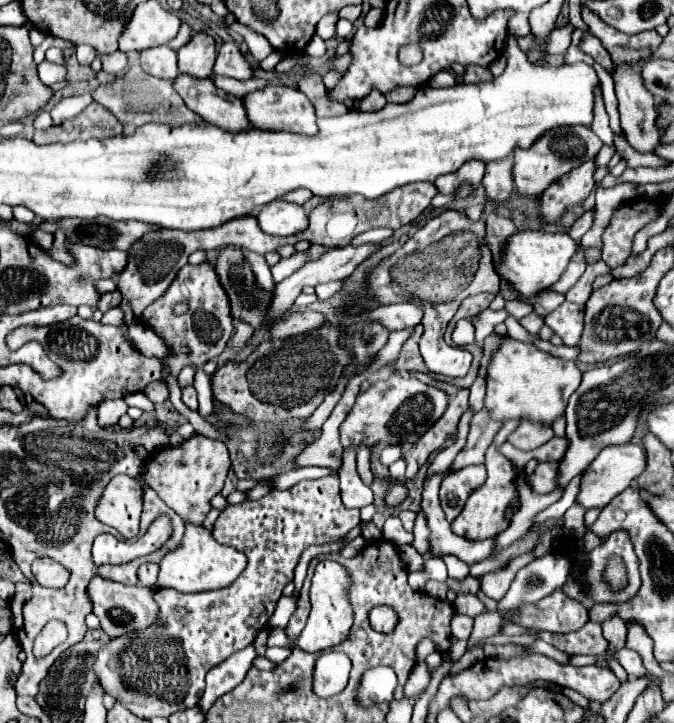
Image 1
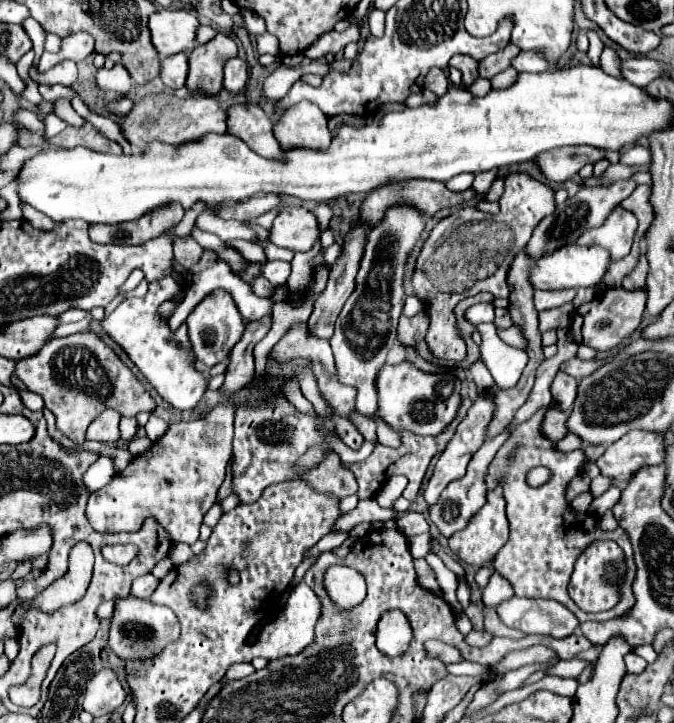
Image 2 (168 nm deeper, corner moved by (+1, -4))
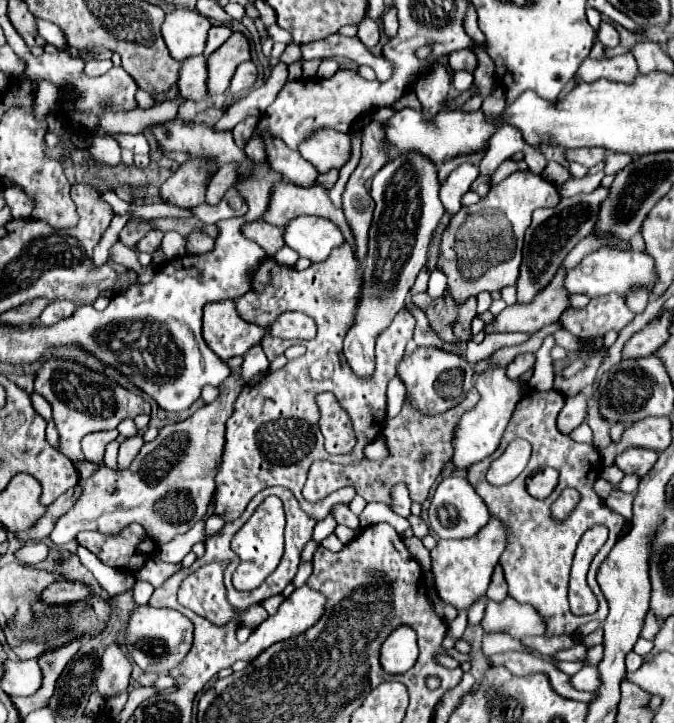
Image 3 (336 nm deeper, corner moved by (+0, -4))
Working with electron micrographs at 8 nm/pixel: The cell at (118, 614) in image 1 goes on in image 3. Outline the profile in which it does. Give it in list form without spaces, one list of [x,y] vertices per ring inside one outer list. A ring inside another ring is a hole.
[[[136,606],[130,612],[126,626],[126,650],[132,660],[146,672],[162,674],[174,668],[192,646],[192,622],[180,614],[178,610],[168,608],[152,608],[152,606]]]

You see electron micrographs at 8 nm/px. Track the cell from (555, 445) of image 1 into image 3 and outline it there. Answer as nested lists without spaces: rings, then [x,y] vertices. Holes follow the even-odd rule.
[[[584,422],[584,424],[580,424],[580,426],[570,434],[570,438],[572,438],[574,442],[584,442],[584,444],[588,444],[588,442],[592,442],[592,430],[590,430],[590,426]]]

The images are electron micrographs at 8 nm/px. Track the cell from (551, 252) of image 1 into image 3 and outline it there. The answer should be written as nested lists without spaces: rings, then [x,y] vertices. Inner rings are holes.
[[[600,248],[588,256],[582,258],[582,262],[576,268],[566,270],[564,288],[572,294],[586,294],[590,298],[596,298],[600,294],[616,292],[620,296],[626,296],[628,290],[636,286],[650,288],[654,282],[654,268],[652,258],[646,252],[634,252],[634,250],[618,250],[618,248]]]

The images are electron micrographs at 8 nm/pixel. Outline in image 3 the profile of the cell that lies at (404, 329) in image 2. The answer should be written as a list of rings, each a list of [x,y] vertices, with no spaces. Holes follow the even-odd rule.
[[[426,292],[412,296],[412,302],[426,312],[430,328],[444,342],[468,342],[472,338],[470,324],[476,316],[476,298],[468,298],[466,304],[456,306],[456,302],[444,294],[440,300],[432,300]]]

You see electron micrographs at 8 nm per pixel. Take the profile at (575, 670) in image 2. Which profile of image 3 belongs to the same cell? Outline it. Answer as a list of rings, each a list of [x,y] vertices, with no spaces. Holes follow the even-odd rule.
[[[603,643],[589,648],[586,653],[587,656],[585,658],[586,664],[597,666],[600,660],[602,659],[603,651],[604,651]]]

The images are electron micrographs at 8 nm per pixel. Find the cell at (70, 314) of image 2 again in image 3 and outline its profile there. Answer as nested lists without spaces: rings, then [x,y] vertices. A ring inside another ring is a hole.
[[[56,300],[56,302],[52,302],[52,304],[48,304],[44,308],[44,312],[40,314],[40,322],[44,326],[52,326],[52,324],[56,324],[56,322],[72,316],[76,312],[76,308],[78,306],[72,304],[72,302],[68,302],[68,300]]]

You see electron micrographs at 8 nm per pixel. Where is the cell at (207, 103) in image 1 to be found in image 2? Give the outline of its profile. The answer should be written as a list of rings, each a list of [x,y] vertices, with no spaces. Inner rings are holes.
[[[235,104],[227,110],[227,116],[229,132],[247,142],[249,148],[253,148],[253,152],[257,152],[259,156],[267,156],[271,160],[283,156],[285,150],[277,144],[273,136],[271,114],[265,114],[263,108]]]

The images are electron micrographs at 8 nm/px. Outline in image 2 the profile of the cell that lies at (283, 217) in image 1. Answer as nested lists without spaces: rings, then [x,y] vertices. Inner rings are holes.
[[[285,208],[273,222],[271,242],[293,252],[309,252],[319,240],[317,216],[305,208]]]

